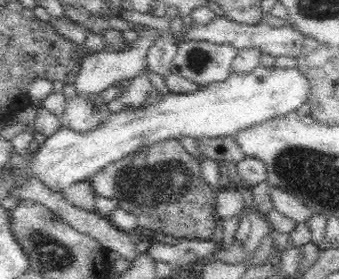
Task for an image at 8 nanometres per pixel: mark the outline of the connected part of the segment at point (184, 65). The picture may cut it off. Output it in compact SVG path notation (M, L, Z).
M189 39L178 44L171 72L198 84L222 82L232 74L232 62L238 51L232 44Z

